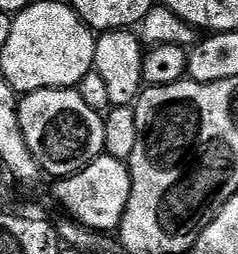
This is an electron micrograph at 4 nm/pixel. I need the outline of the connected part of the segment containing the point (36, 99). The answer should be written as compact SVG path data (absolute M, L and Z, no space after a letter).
M75 88L39 89L27 94L20 102L20 122L22 135L26 135L26 147L34 151L41 170L52 179L69 177L71 173L82 171L95 157L104 153L104 117L86 107L86 99Z

